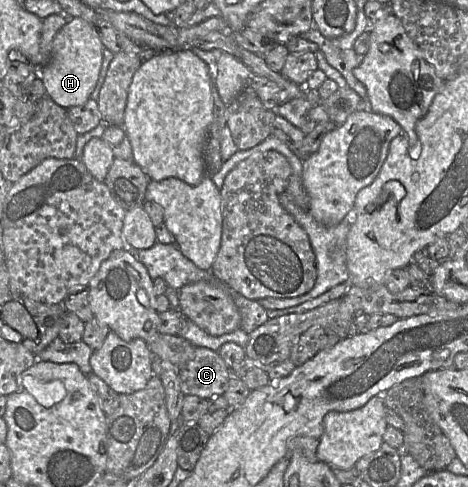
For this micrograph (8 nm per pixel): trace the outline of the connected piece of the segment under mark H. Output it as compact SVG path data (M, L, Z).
M74 17L54 38L48 63L39 72L46 94L64 109L84 105L94 91L102 66L104 45L89 22Z

